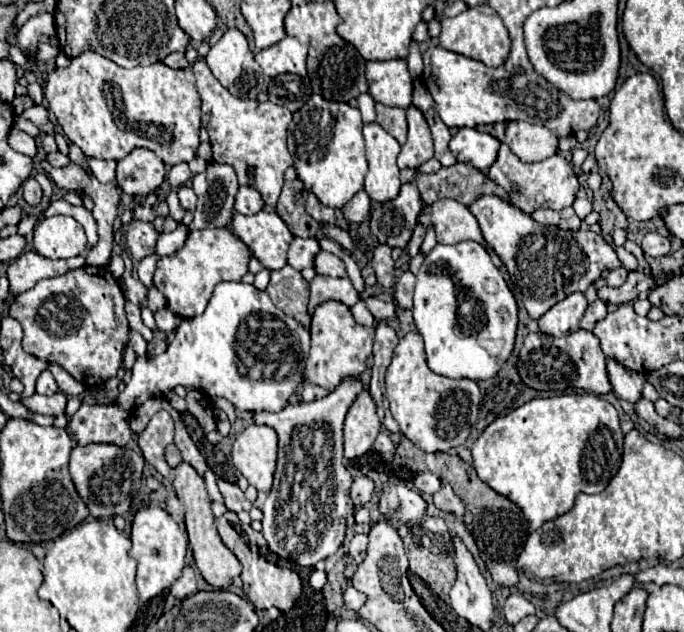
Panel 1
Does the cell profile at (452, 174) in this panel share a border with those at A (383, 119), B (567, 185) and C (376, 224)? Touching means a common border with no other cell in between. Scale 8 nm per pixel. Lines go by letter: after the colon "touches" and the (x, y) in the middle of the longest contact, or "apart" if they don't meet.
A: apart
B: touches (498, 185)
C: touches (419, 193)

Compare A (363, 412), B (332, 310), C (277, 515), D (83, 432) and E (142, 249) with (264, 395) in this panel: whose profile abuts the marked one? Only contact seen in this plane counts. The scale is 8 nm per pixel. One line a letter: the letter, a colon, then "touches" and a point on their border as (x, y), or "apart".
A: apart
B: touches (308, 353)
C: touches (270, 411)
D: touches (121, 406)
E: apart

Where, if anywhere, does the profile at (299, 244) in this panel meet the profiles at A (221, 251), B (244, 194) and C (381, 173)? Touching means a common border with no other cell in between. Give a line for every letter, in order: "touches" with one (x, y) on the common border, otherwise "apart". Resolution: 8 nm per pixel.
A: apart
B: apart
C: apart

